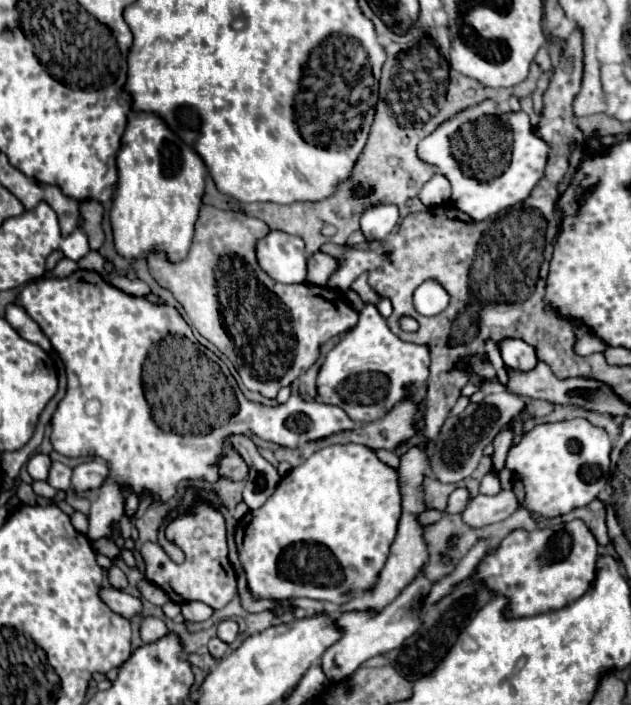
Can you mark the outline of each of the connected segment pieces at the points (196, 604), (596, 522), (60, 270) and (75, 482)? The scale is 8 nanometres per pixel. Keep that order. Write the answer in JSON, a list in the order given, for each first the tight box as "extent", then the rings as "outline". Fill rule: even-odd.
[{"extent":[182,601,214,623],"outline":[[[190,601],[190,603],[184,603],[182,605],[182,615],[186,621],[192,621],[192,623],[198,623],[198,621],[206,621],[210,619],[210,615],[214,613],[214,609],[206,603],[200,603],[200,601]]]},{"extent":[574,501,610,545],"outline":[[[592,501],[588,503],[586,507],[578,507],[574,511],[574,517],[576,519],[582,519],[586,523],[586,527],[590,527],[590,531],[594,533],[596,541],[600,545],[608,545],[610,539],[608,539],[608,531],[606,531],[606,513],[604,513],[604,505],[602,501]]]},{"extent":[44,257,79,277],"outline":[[[64,257],[51,272],[46,272],[44,277],[67,277],[79,269],[77,262]]]},{"extent":[72,461,110,491],"outline":[[[90,461],[90,463],[80,463],[72,471],[72,487],[76,491],[94,491],[100,489],[102,483],[106,481],[106,475],[110,473],[106,461]]]}]

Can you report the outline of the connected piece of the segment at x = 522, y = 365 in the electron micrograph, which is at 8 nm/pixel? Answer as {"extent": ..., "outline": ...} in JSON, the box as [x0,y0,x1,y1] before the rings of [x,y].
{"extent":[500,339,538,371],"outline":[[[506,339],[500,343],[500,353],[504,363],[510,369],[516,371],[532,371],[538,363],[536,359],[536,351],[532,345],[520,341],[520,339]]]}

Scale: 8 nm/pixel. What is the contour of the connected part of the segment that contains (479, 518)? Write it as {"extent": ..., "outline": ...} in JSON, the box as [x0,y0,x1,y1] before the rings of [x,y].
{"extent":[462,491,518,529],"outline":[[[500,491],[494,497],[478,495],[478,497],[470,499],[466,509],[462,511],[462,521],[468,527],[478,529],[478,527],[484,527],[484,525],[504,521],[516,509],[518,509],[518,501],[516,501],[512,491]]]}

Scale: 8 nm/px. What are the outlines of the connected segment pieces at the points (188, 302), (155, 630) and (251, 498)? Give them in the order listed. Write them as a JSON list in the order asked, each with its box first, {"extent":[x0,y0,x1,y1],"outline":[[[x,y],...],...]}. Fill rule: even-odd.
[{"extent":[148,205,358,399],"outline":[[[202,205],[188,257],[180,263],[170,263],[164,255],[152,253],[148,255],[148,267],[158,285],[168,289],[184,307],[186,315],[190,317],[190,325],[234,363],[242,385],[248,391],[258,391],[266,399],[276,399],[282,387],[290,387],[318,359],[320,343],[356,325],[358,311],[350,305],[350,301],[346,301],[342,293],[330,287],[308,283],[284,285],[268,277],[258,267],[254,253],[254,243],[268,231],[270,229],[264,221],[246,213],[222,211],[210,205]]]},{"extent":[140,617,168,643],"outline":[[[155,617],[142,618],[140,637],[144,643],[151,643],[168,632],[165,623]]]},{"extent":[226,435,280,509],"outline":[[[228,435],[226,441],[250,467],[246,487],[244,487],[244,503],[250,509],[262,507],[280,481],[278,471],[258,453],[256,445],[246,435]]]}]

